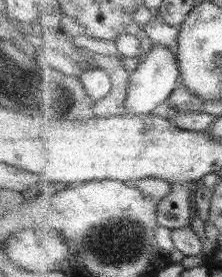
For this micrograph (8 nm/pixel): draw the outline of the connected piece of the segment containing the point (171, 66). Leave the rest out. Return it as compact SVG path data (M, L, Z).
M154 46L132 74L128 112L152 114L160 104L170 101L182 85L181 77L177 53L168 46Z

